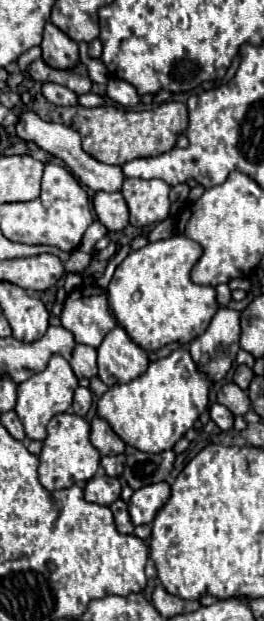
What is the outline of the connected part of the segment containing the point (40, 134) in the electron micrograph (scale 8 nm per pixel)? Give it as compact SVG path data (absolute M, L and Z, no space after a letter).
M25 112L19 118L17 124L17 136L23 140L33 140L39 148L43 148L45 152L53 154L55 158L59 158L69 170L71 174L87 188L91 190L105 190L105 192L117 192L123 186L123 170L121 166L111 166L111 164L103 164L95 158L91 158L87 152L83 152L81 148L81 138L75 130L63 126L63 124L51 124L51 122L43 122L35 112Z

